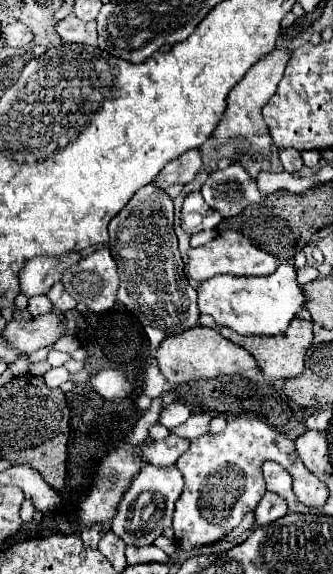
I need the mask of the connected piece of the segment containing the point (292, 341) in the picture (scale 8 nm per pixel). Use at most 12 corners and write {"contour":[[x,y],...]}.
{"contour":[[293,318],[287,334],[239,336],[267,382],[303,372],[313,322]]}

